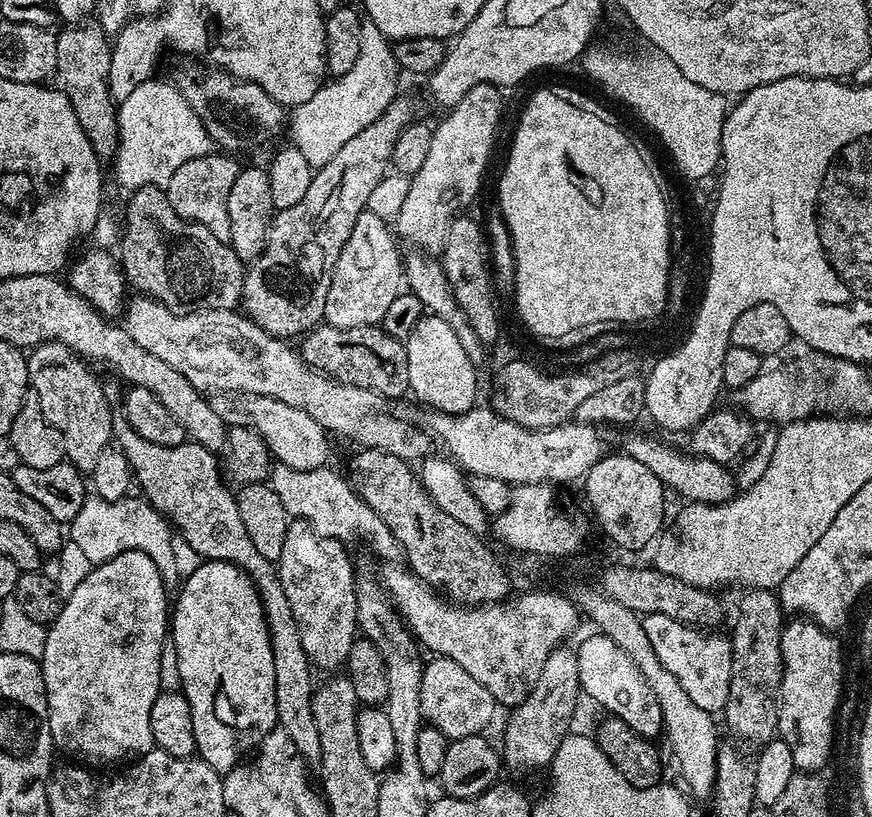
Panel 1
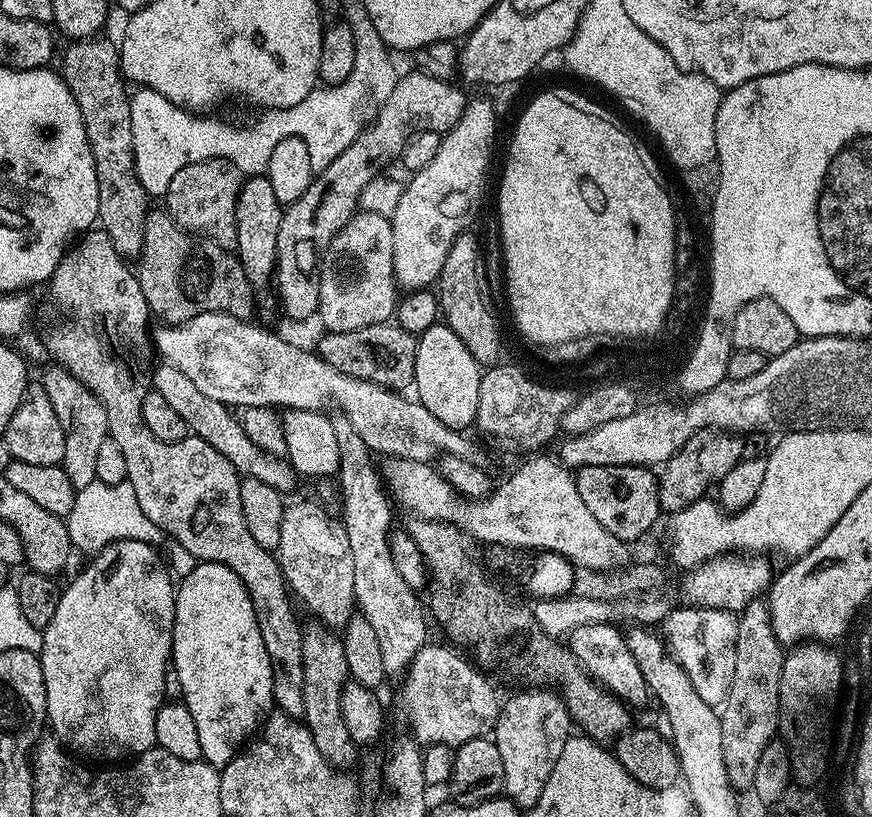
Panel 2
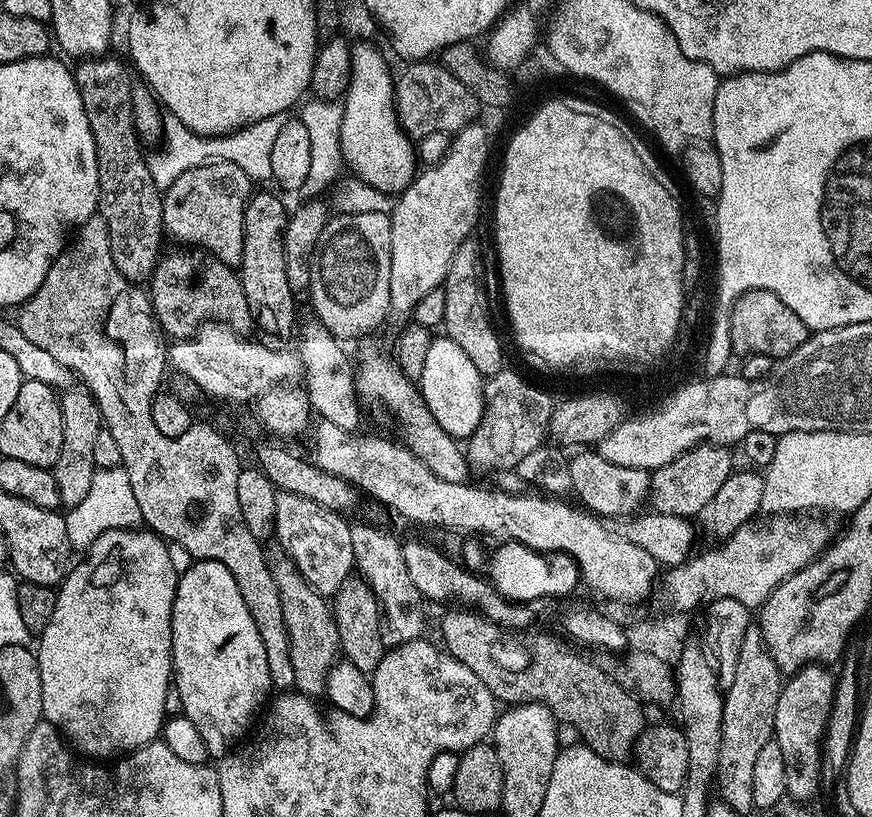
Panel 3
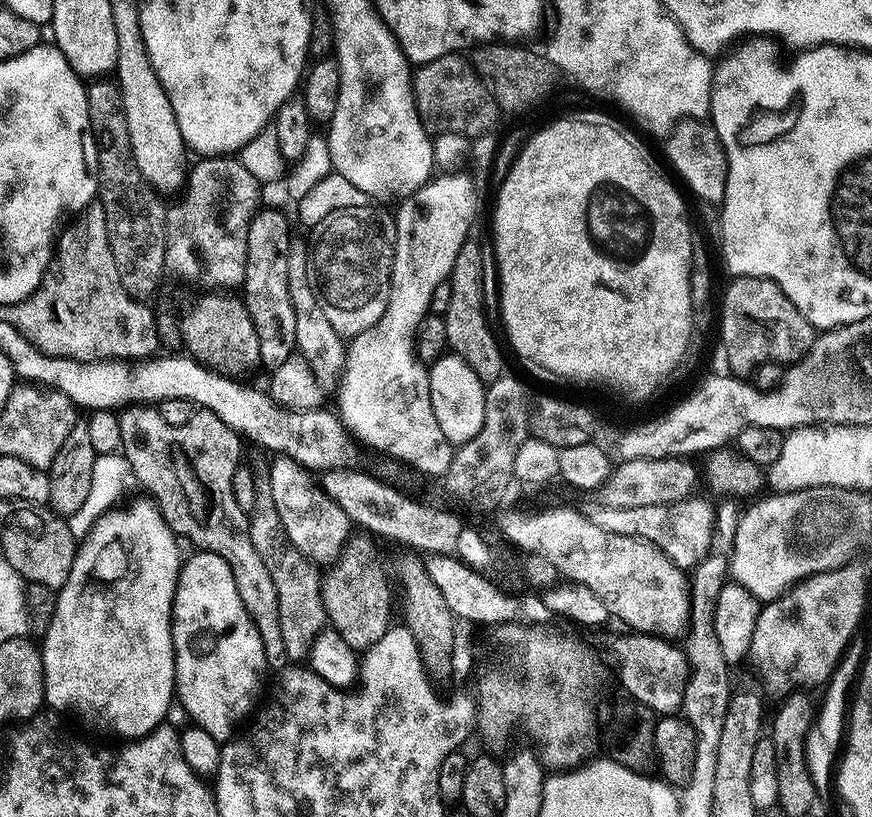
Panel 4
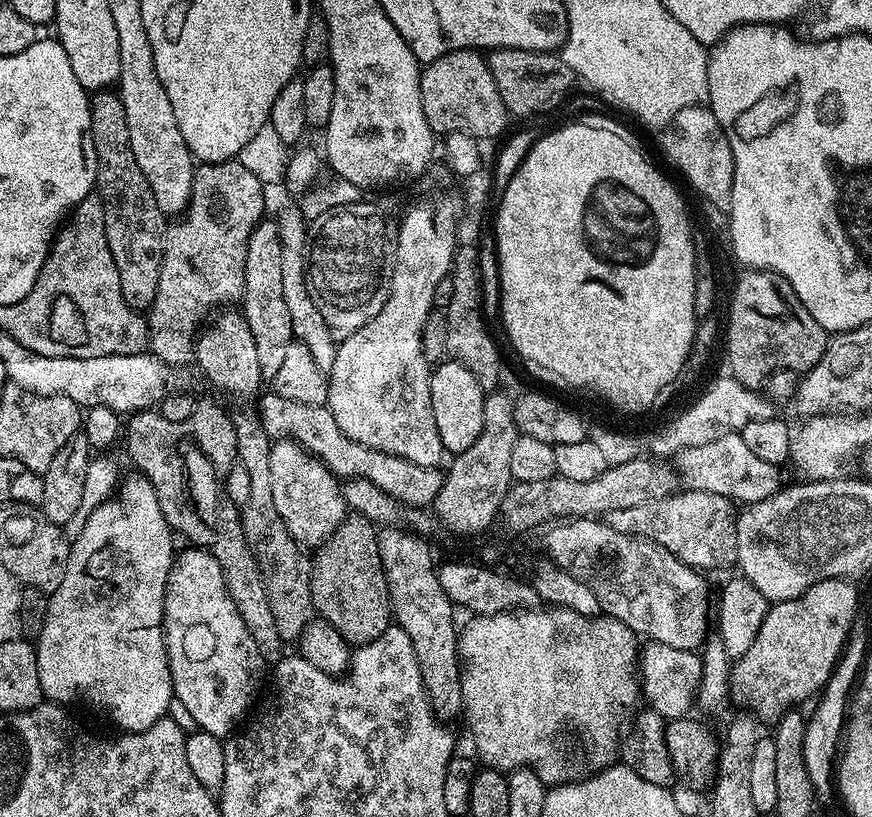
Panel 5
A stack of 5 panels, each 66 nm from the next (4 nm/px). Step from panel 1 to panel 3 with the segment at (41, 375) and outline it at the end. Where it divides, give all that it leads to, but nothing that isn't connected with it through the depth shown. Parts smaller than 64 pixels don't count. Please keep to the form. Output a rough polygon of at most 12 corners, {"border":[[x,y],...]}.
{"border":[[91,392],[59,393],[62,454],[51,468],[61,505],[78,506],[102,427]]}

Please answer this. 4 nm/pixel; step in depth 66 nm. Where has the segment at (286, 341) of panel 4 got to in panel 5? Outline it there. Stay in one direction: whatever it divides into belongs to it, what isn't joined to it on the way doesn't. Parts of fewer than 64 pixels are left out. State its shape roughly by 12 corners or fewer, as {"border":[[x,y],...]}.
{"border":[[272,218],[246,250],[242,315],[265,381],[294,342]]}

